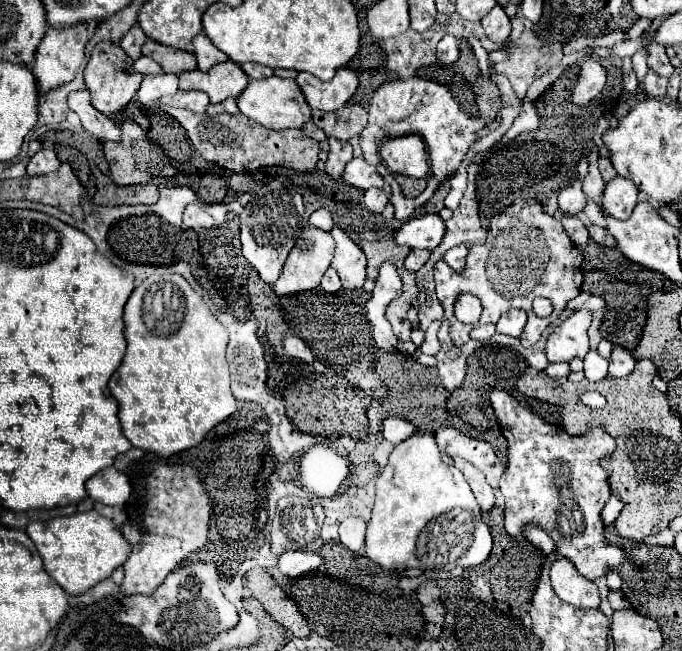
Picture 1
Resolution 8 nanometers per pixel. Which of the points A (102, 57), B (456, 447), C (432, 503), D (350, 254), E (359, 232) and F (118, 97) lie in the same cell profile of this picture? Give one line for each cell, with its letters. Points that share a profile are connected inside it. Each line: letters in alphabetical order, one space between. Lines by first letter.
A F
B
C
D
E

